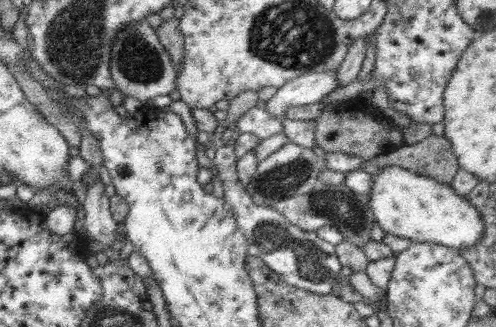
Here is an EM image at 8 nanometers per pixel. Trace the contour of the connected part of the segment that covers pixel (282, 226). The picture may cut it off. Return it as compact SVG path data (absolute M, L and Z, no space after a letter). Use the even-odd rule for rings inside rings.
M219 142L214 155L212 162L218 169L218 178L223 185L224 201L231 209L238 228L248 242L247 255L262 259L288 285L320 295L330 294L334 283L340 277L341 269L341 264L335 254L335 246L320 240L315 232L303 231L292 225L274 208L256 205L251 200L249 192L238 182L238 158L233 146L225 146L224 143Z

